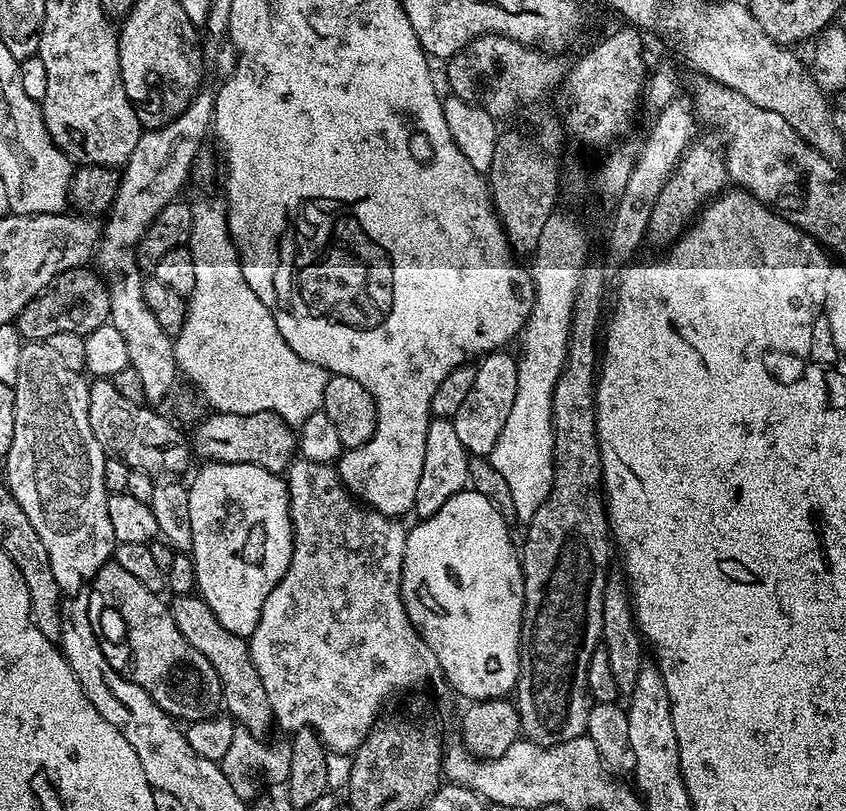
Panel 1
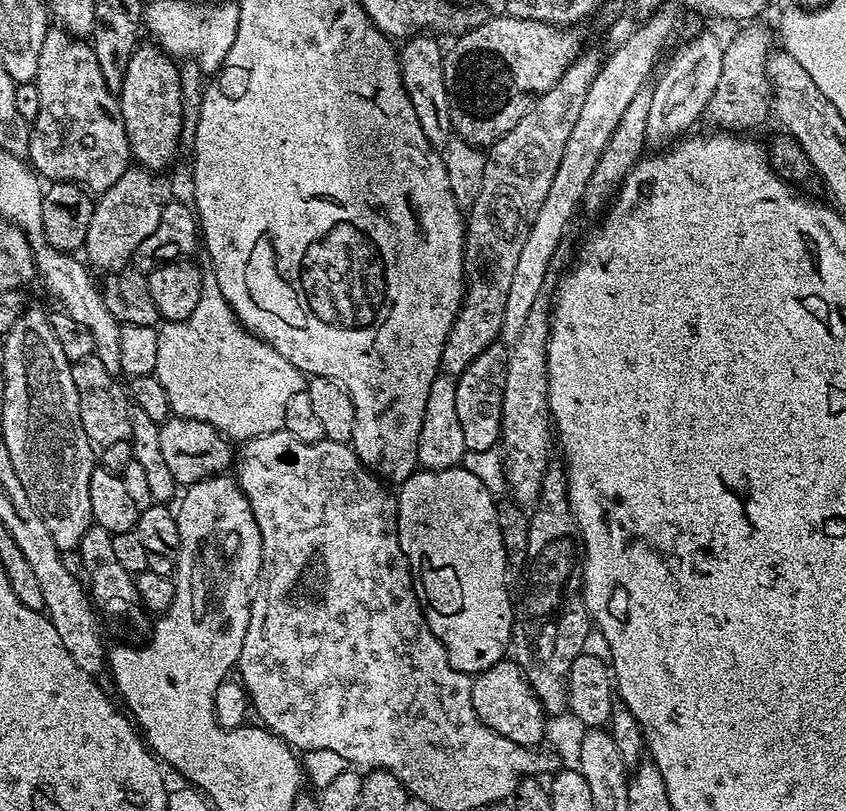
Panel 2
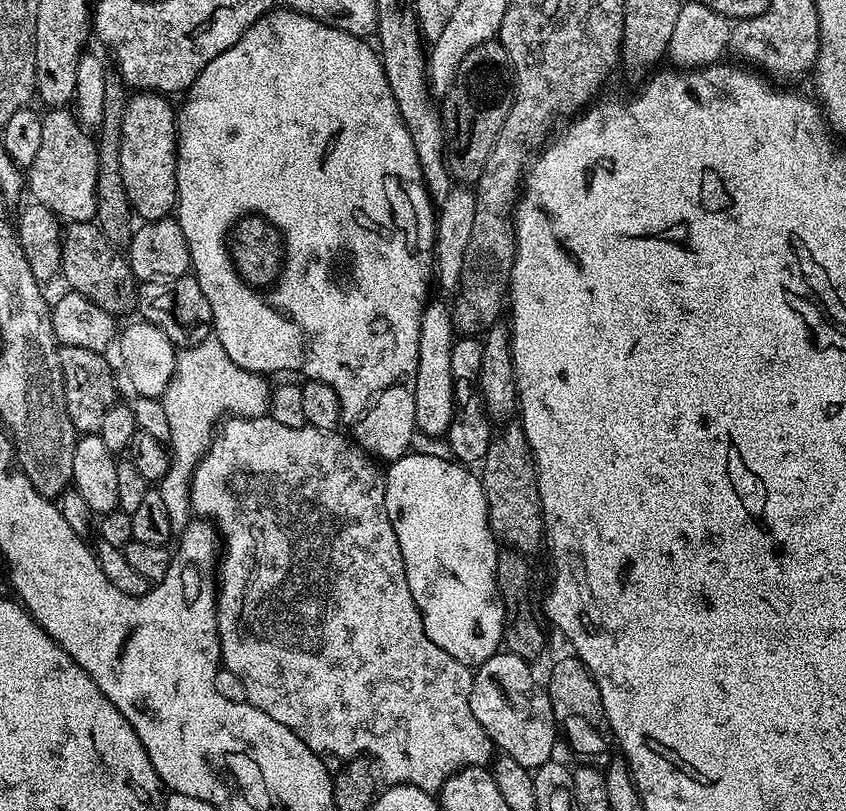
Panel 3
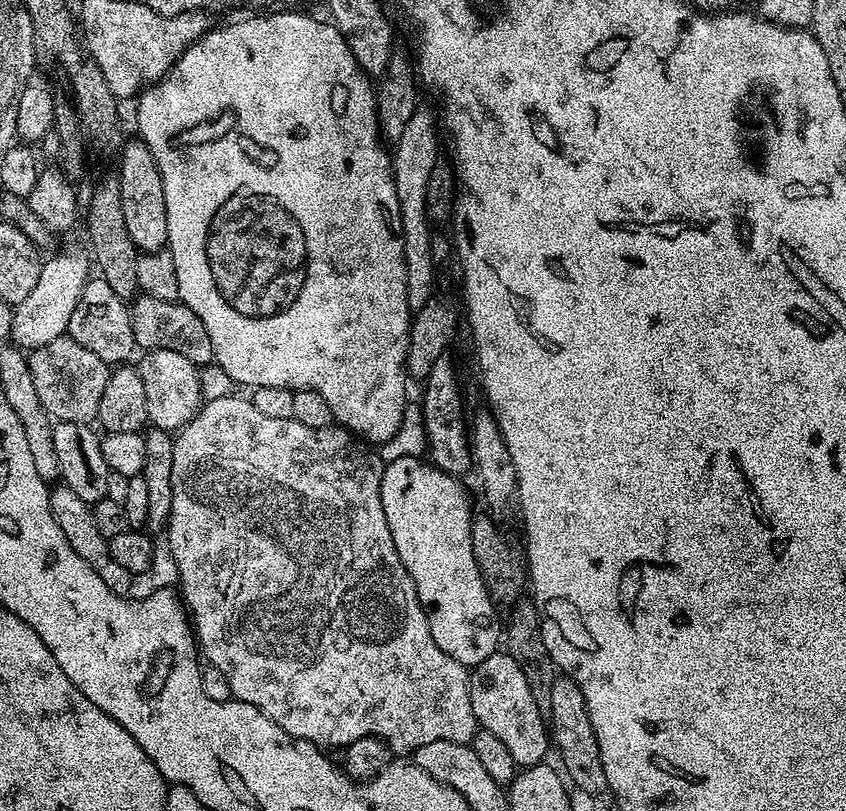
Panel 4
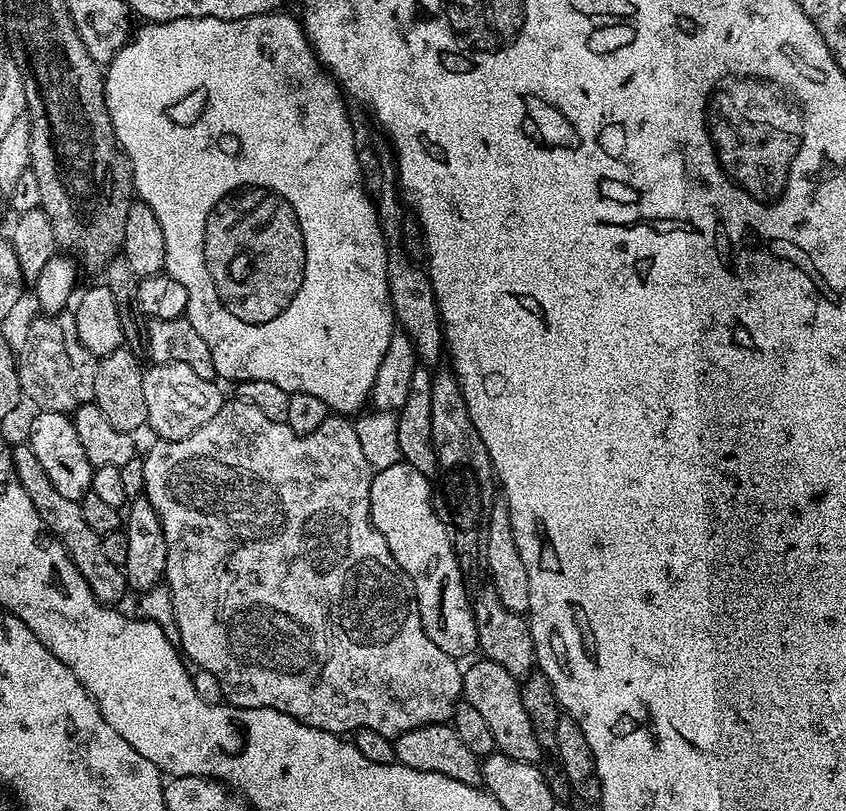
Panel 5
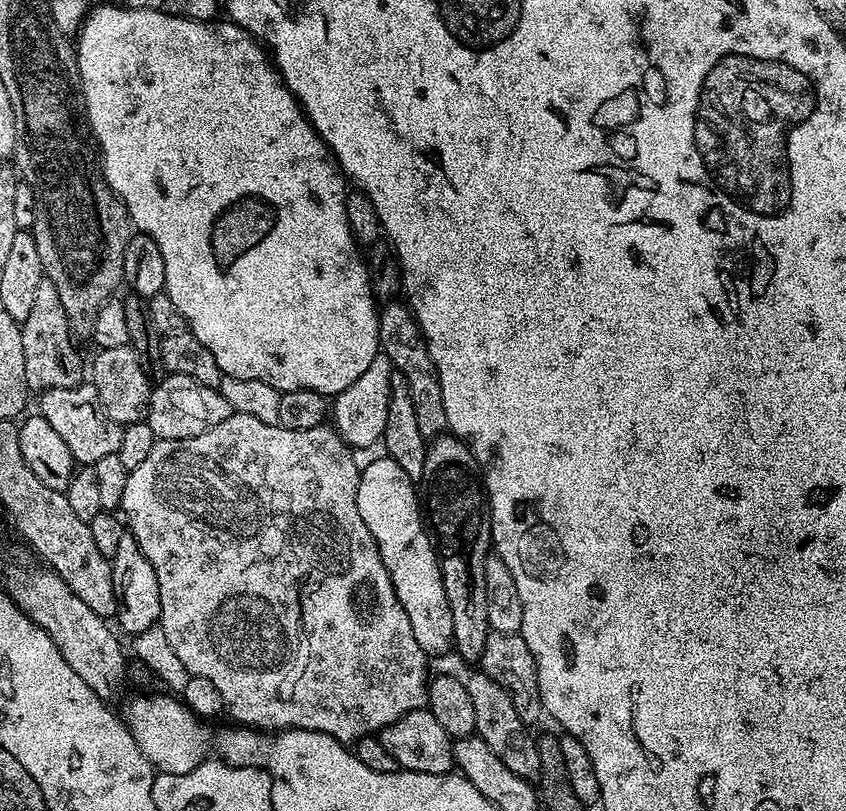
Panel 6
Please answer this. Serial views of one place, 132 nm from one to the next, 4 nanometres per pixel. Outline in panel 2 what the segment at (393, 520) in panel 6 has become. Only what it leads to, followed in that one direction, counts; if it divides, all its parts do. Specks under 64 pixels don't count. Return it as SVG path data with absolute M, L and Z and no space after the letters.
M461 466L447 468L441 472L417 470L404 483L399 485L396 496L396 525L398 526L398 542L402 546L402 554L408 559L412 570L412 585L416 587L416 596L420 599L420 607L424 610L424 620L428 629L440 639L448 655L448 661L460 672L479 674L490 666L494 666L506 656L506 642L511 641L514 623L514 600L508 597L508 568L510 562L506 558L506 550L502 546L502 534L498 534L498 518L496 517L497 501L492 500L493 489L483 484L470 470Z

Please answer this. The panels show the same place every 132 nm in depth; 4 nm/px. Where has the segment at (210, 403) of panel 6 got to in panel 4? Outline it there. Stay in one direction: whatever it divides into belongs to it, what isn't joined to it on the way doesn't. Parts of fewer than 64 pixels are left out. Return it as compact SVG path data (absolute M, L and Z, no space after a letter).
M153 348L145 351L138 363L138 371L142 378L142 387L146 389L146 414L148 424L154 428L161 428L175 433L196 417L200 411L202 397L200 394L200 374L197 365L190 362L190 358L182 358L182 354L174 354L174 350L158 350Z

